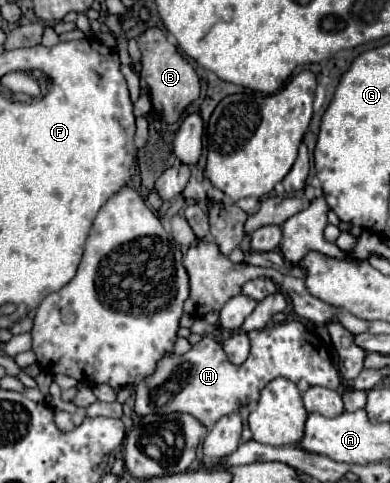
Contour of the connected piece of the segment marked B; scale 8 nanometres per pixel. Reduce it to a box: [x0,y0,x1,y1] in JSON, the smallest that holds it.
[138,27,200,125]

